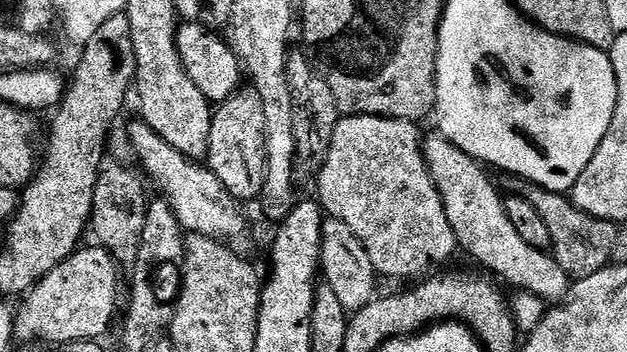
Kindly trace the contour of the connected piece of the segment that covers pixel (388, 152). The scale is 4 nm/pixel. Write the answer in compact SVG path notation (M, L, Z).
M344 115L336 123L328 160L317 181L317 199L324 213L332 219L345 222L353 234L361 238L361 246L365 246L369 262L373 262L376 273L380 277L388 276L391 280L422 277L438 269L435 268L438 264L445 263L457 252L453 226L449 226L443 198L423 156L424 137L419 136L419 128L418 123L409 120Z

